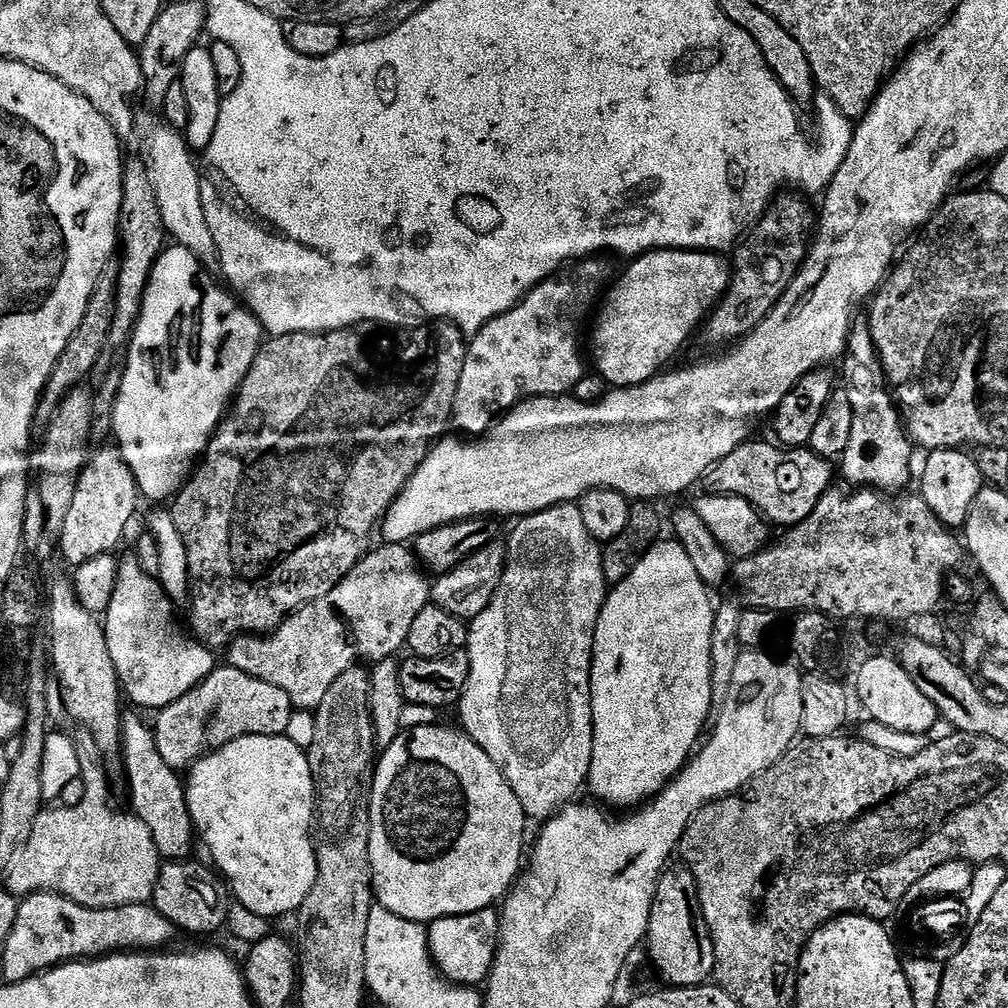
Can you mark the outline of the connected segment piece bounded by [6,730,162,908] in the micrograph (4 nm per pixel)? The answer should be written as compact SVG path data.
M80 730L80 733L75 733L74 743L80 759L80 776L86 784L86 796L82 802L78 802L78 806L48 806L41 810L34 822L34 834L30 834L30 842L22 846L10 866L7 891L21 898L33 892L59 892L61 896L87 908L117 908L149 903L162 867L158 846L154 846L154 838L150 838L150 830L142 818L138 818L131 810L116 812L112 805L112 792L108 789L108 776L100 765L102 757L96 737L87 730Z

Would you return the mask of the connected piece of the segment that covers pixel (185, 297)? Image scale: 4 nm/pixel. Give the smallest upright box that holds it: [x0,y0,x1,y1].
[112,247,262,502]

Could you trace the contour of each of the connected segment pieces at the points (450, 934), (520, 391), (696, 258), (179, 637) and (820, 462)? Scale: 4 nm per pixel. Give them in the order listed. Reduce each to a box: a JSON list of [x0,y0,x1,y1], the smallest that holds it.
[[428,910,500,986],[451,258,609,438],[592,248,730,390],[102,554,218,710],[702,439,833,525]]

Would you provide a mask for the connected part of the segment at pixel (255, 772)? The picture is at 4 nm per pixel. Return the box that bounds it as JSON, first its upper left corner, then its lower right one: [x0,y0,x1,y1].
[186,736,318,918]

